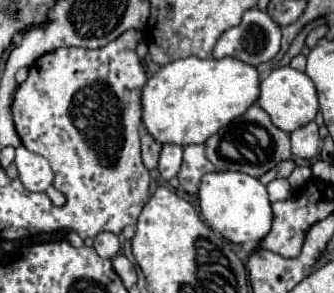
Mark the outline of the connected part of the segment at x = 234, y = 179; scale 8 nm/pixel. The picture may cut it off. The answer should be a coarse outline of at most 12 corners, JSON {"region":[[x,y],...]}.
{"region":[[242,171],[206,173],[206,223],[232,243],[268,235],[266,187]]}

